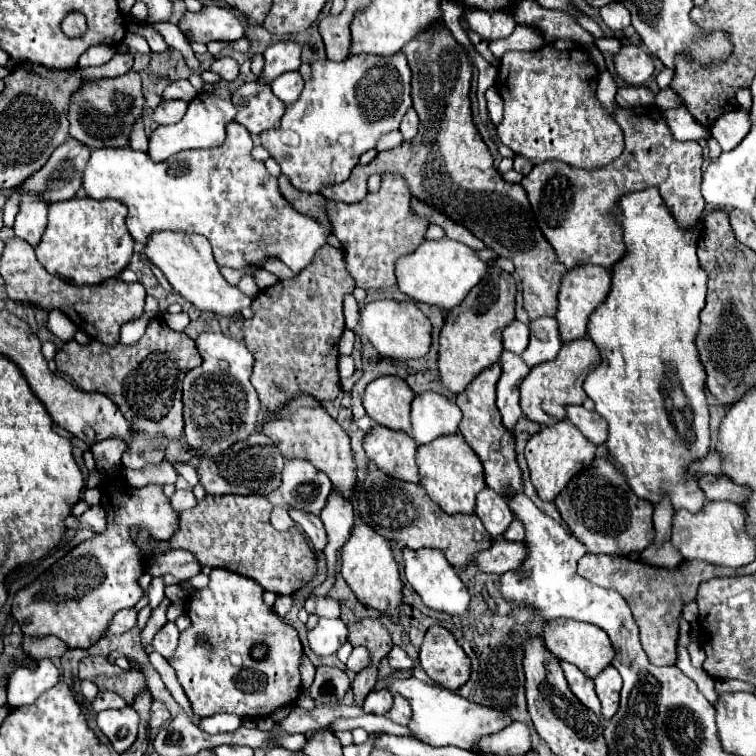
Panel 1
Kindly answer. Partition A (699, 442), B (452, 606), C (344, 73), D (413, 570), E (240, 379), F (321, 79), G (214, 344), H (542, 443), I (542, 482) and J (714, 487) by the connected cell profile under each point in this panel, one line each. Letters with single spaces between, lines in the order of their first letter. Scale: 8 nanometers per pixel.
A
B D
C F
E G
H I
J

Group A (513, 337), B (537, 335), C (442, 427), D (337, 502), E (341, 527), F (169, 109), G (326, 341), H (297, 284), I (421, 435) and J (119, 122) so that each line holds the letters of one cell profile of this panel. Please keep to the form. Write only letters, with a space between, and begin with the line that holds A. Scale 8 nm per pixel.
A
B
C I
D E
F
G H
J

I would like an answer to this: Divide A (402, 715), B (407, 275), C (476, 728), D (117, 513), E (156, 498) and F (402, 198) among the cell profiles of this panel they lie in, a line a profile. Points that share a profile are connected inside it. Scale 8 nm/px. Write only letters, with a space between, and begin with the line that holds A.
A
B
C
D E
F

